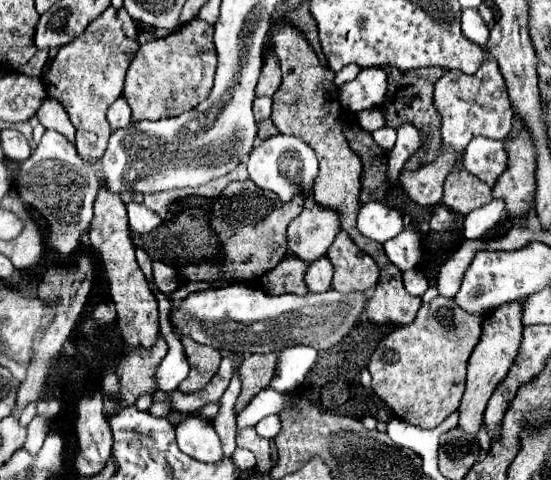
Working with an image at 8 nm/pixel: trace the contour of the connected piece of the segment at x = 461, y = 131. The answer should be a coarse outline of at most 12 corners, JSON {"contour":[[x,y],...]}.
{"contour":[[495,58],[477,74],[445,72],[433,104],[439,156],[401,172],[421,206],[443,182],[473,136],[503,140],[515,113]]}

